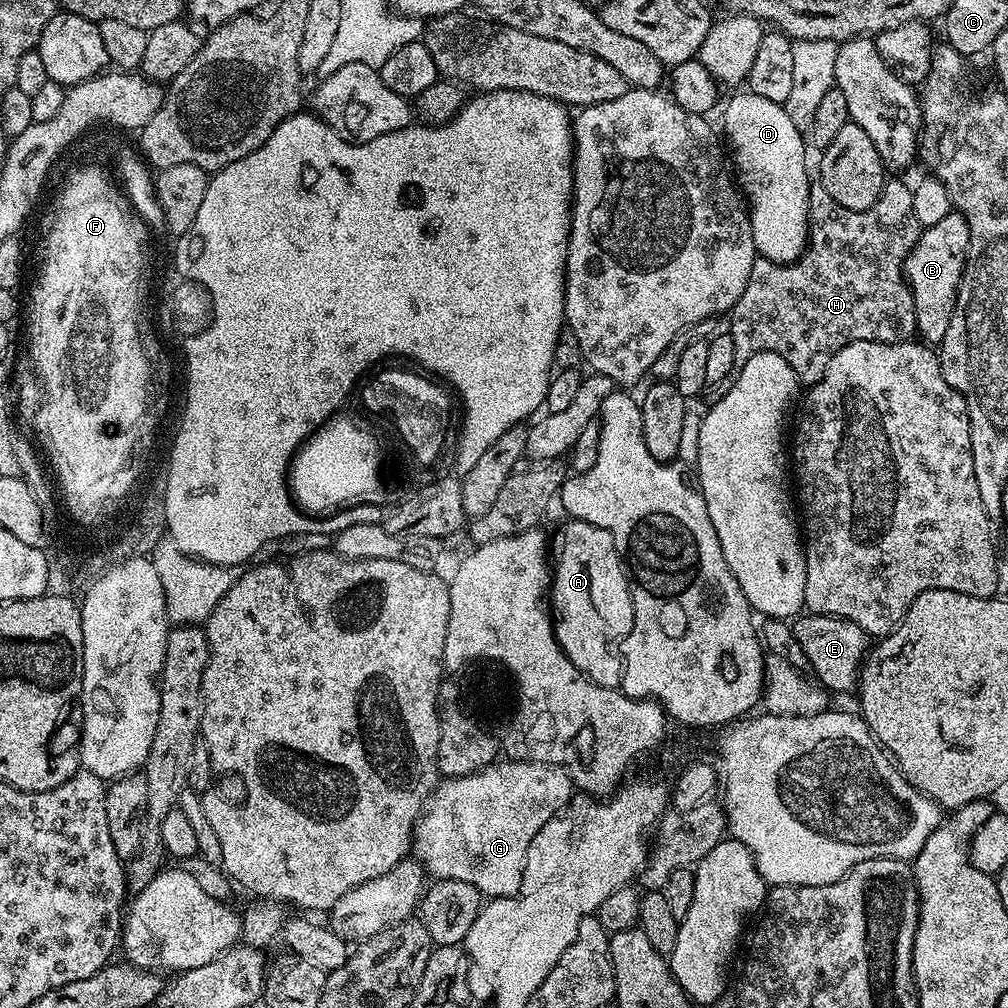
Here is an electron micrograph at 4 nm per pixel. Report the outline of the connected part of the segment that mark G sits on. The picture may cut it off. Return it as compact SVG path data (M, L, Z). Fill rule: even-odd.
M505 758L495 766L489 766L469 776L441 779L433 788L427 805L416 822L410 848L429 877L470 882L470 886L477 888L484 898L515 896L522 886L523 864L526 862L531 839L542 826L556 818L561 810L569 807L573 796L572 779L557 764L537 764L523 758Z

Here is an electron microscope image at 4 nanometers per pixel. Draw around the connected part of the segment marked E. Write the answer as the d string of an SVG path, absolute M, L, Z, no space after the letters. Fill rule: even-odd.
M808 612L795 617L792 624L794 638L798 638L798 646L806 653L806 658L810 658L812 667L811 675L818 681L820 687L827 688L829 693L852 692L858 688L858 669L870 648L870 637L854 622L850 622L841 616L820 616L817 612Z

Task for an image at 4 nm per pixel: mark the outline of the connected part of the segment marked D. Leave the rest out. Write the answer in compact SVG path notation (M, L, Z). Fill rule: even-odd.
M747 90L740 91L729 98L724 108L723 135L734 161L739 187L746 197L754 246L763 259L790 264L808 247L810 179L808 160L804 157L806 136L790 122L790 114L786 114L783 104L758 98L758 94Z

